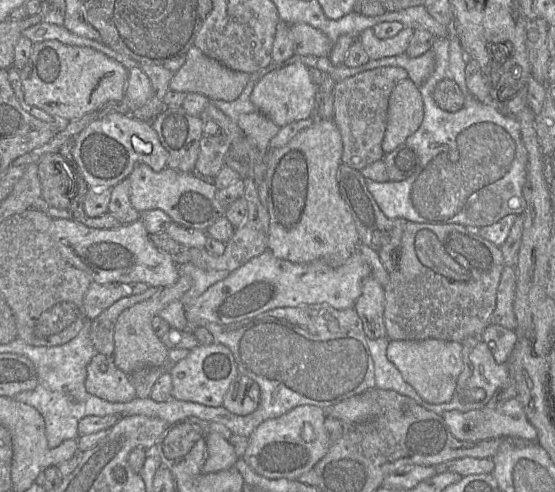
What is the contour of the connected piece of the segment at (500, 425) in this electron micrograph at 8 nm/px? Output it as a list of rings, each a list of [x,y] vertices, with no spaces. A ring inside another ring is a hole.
[[[517,397],[505,401],[496,408],[473,409],[467,412],[458,410],[445,411],[442,418],[448,426],[451,434],[461,441],[480,441],[490,438],[513,437],[525,442],[536,442],[536,428],[529,422],[523,406]]]

